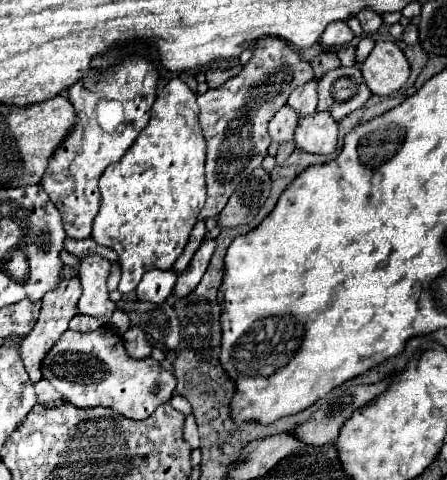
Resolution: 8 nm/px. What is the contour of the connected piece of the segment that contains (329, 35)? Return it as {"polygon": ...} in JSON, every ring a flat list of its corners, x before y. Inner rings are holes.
{"polygon":[[335,21,335,23,329,23,327,29,323,31,321,35,321,43,331,47,331,45,337,45,337,47,343,47,347,43,353,41,353,31,347,27,345,21]]}

